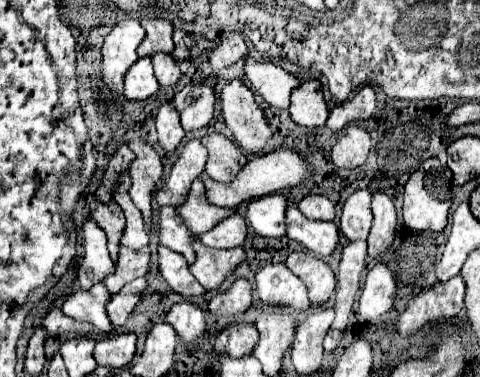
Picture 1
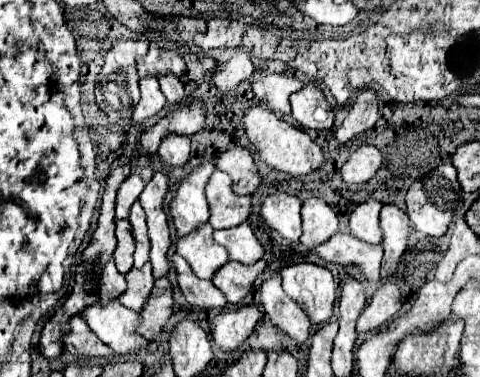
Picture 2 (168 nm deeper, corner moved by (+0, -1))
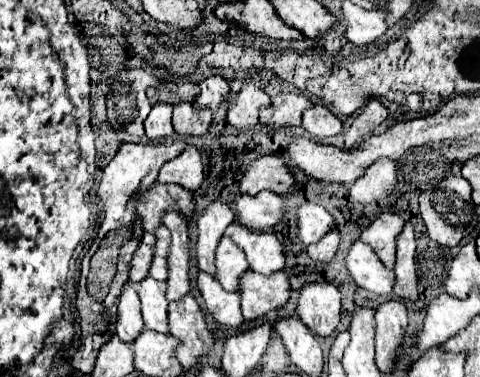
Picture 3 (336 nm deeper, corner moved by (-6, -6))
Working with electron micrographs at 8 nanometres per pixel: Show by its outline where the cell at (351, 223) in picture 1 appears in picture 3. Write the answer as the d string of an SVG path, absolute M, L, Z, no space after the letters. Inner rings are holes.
M384 212L372 224L368 224L360 234L360 240L370 244L388 268L394 268L394 258L396 258L394 238L400 232L400 226L404 226L404 220L398 214Z

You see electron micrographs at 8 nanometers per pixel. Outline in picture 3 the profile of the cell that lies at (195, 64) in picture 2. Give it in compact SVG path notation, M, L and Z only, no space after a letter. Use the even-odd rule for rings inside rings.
M212 74L204 80L200 80L200 94L196 98L196 104L202 108L216 110L220 106L222 98L228 96L228 92L230 92L228 82L220 74Z

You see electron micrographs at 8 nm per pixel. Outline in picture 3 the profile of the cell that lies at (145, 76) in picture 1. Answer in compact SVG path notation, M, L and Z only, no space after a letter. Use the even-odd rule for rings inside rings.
M154 104L152 112L148 114L146 122L146 136L150 140L162 140L162 138L170 138L174 136L174 128L172 128L172 106L170 104Z

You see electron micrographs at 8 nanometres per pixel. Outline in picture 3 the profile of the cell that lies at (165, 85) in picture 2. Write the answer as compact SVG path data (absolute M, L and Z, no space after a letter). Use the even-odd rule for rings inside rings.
M176 102L174 104L174 130L180 136L204 134L212 120L212 110L194 108L192 102Z

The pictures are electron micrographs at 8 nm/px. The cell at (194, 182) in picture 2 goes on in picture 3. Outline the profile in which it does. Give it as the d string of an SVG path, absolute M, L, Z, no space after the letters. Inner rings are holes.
M214 200L210 202L204 212L198 216L196 226L198 226L198 238L196 238L196 262L198 268L214 274L214 250L216 242L222 238L226 226L232 224L232 210L226 202Z

